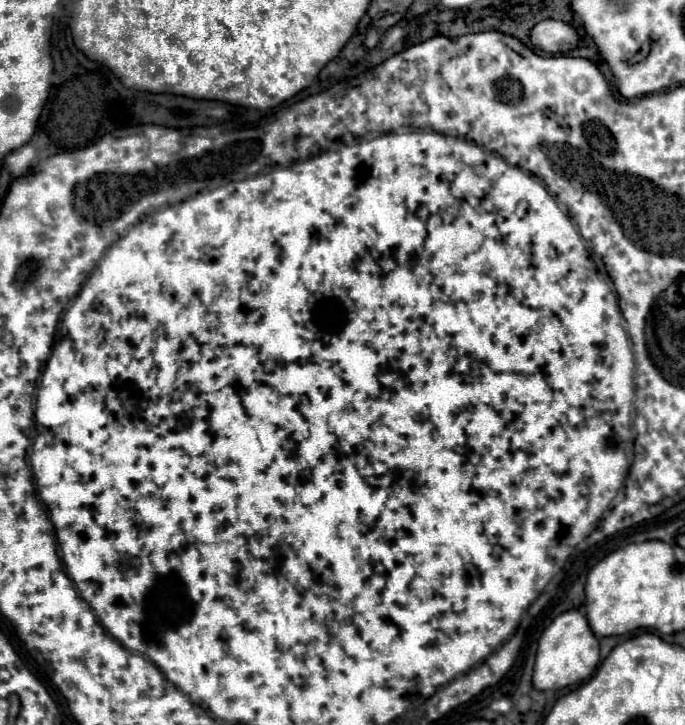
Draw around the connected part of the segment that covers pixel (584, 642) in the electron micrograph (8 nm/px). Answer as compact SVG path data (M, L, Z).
M579 609L565 611L553 619L553 623L543 631L537 647L537 661L533 671L533 685L539 691L559 691L581 681L587 681L599 665L599 641L589 631L589 623Z

